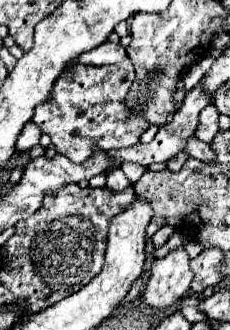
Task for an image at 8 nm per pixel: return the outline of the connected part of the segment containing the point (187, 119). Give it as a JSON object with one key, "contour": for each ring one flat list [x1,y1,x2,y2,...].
{"contour":[[199,85,193,87,193,89,185,95,185,99,183,99,179,111,173,115,173,119,171,119,169,123,165,123,163,127,159,127,159,131,157,131,157,135,153,137,153,141,149,141,149,143,137,143,137,145,127,147,127,149,113,149,113,151,111,151,111,157,113,157,111,167,113,167,117,161,133,161,133,163,139,163,139,165,151,165,151,163,155,163,155,161,163,161,163,163,165,163,165,161,169,161,171,157,175,157,177,153,185,151,187,139,191,139,191,137,195,135,195,129,197,129,197,125,199,125,199,113,201,113,203,107,207,107,207,105,209,105,209,103,207,103,207,99,203,99,203,91,199,91]]}

